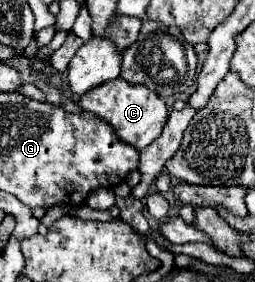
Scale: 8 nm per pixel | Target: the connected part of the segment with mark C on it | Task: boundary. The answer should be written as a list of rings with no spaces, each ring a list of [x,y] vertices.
[[[114,79],[112,83],[94,87],[92,91],[88,91],[80,97],[78,105],[82,111],[94,113],[96,117],[100,117],[108,125],[112,125],[118,139],[136,149],[144,149],[154,139],[158,139],[160,131],[164,129],[164,123],[168,119],[168,109],[156,93],[148,91],[148,87],[144,87],[144,85],[128,85],[128,83],[124,83],[124,79]]]

